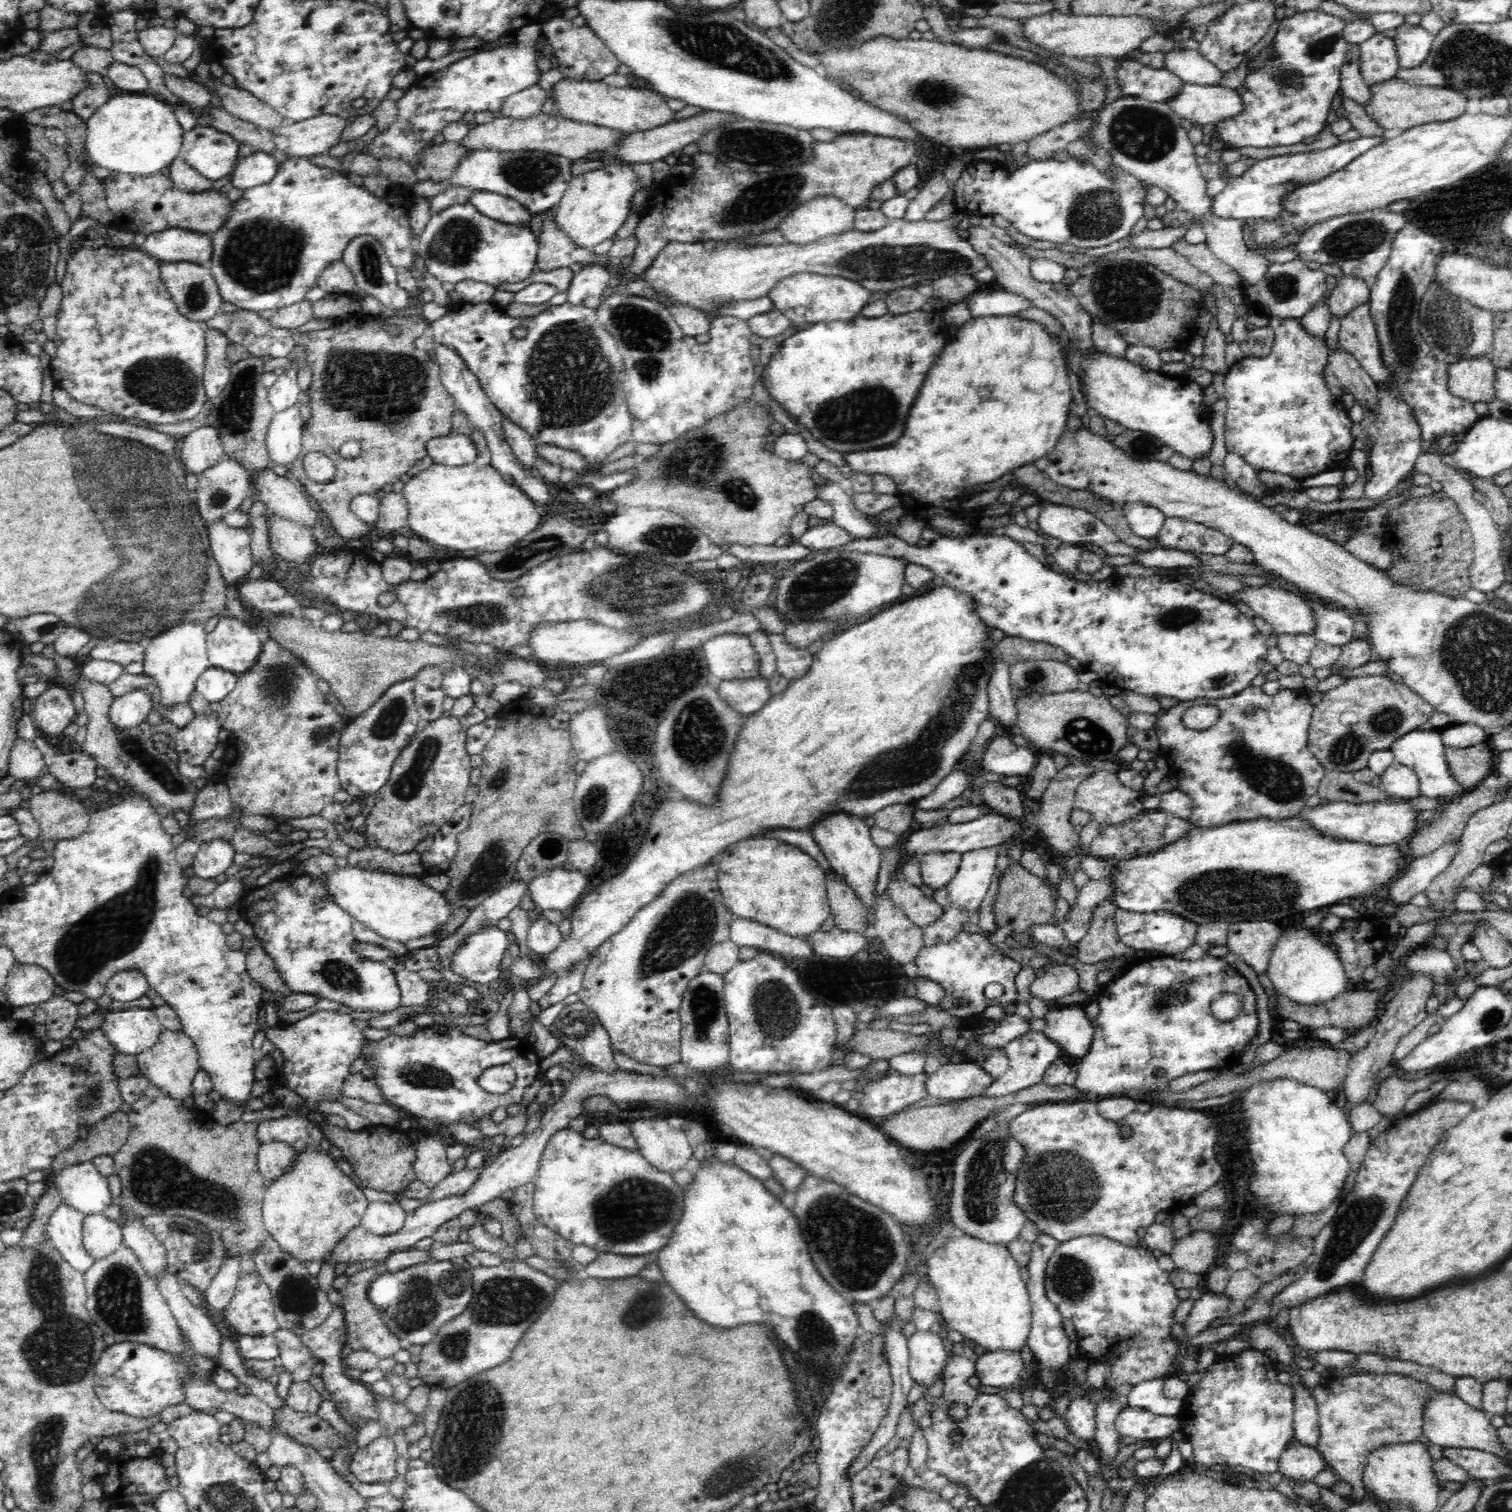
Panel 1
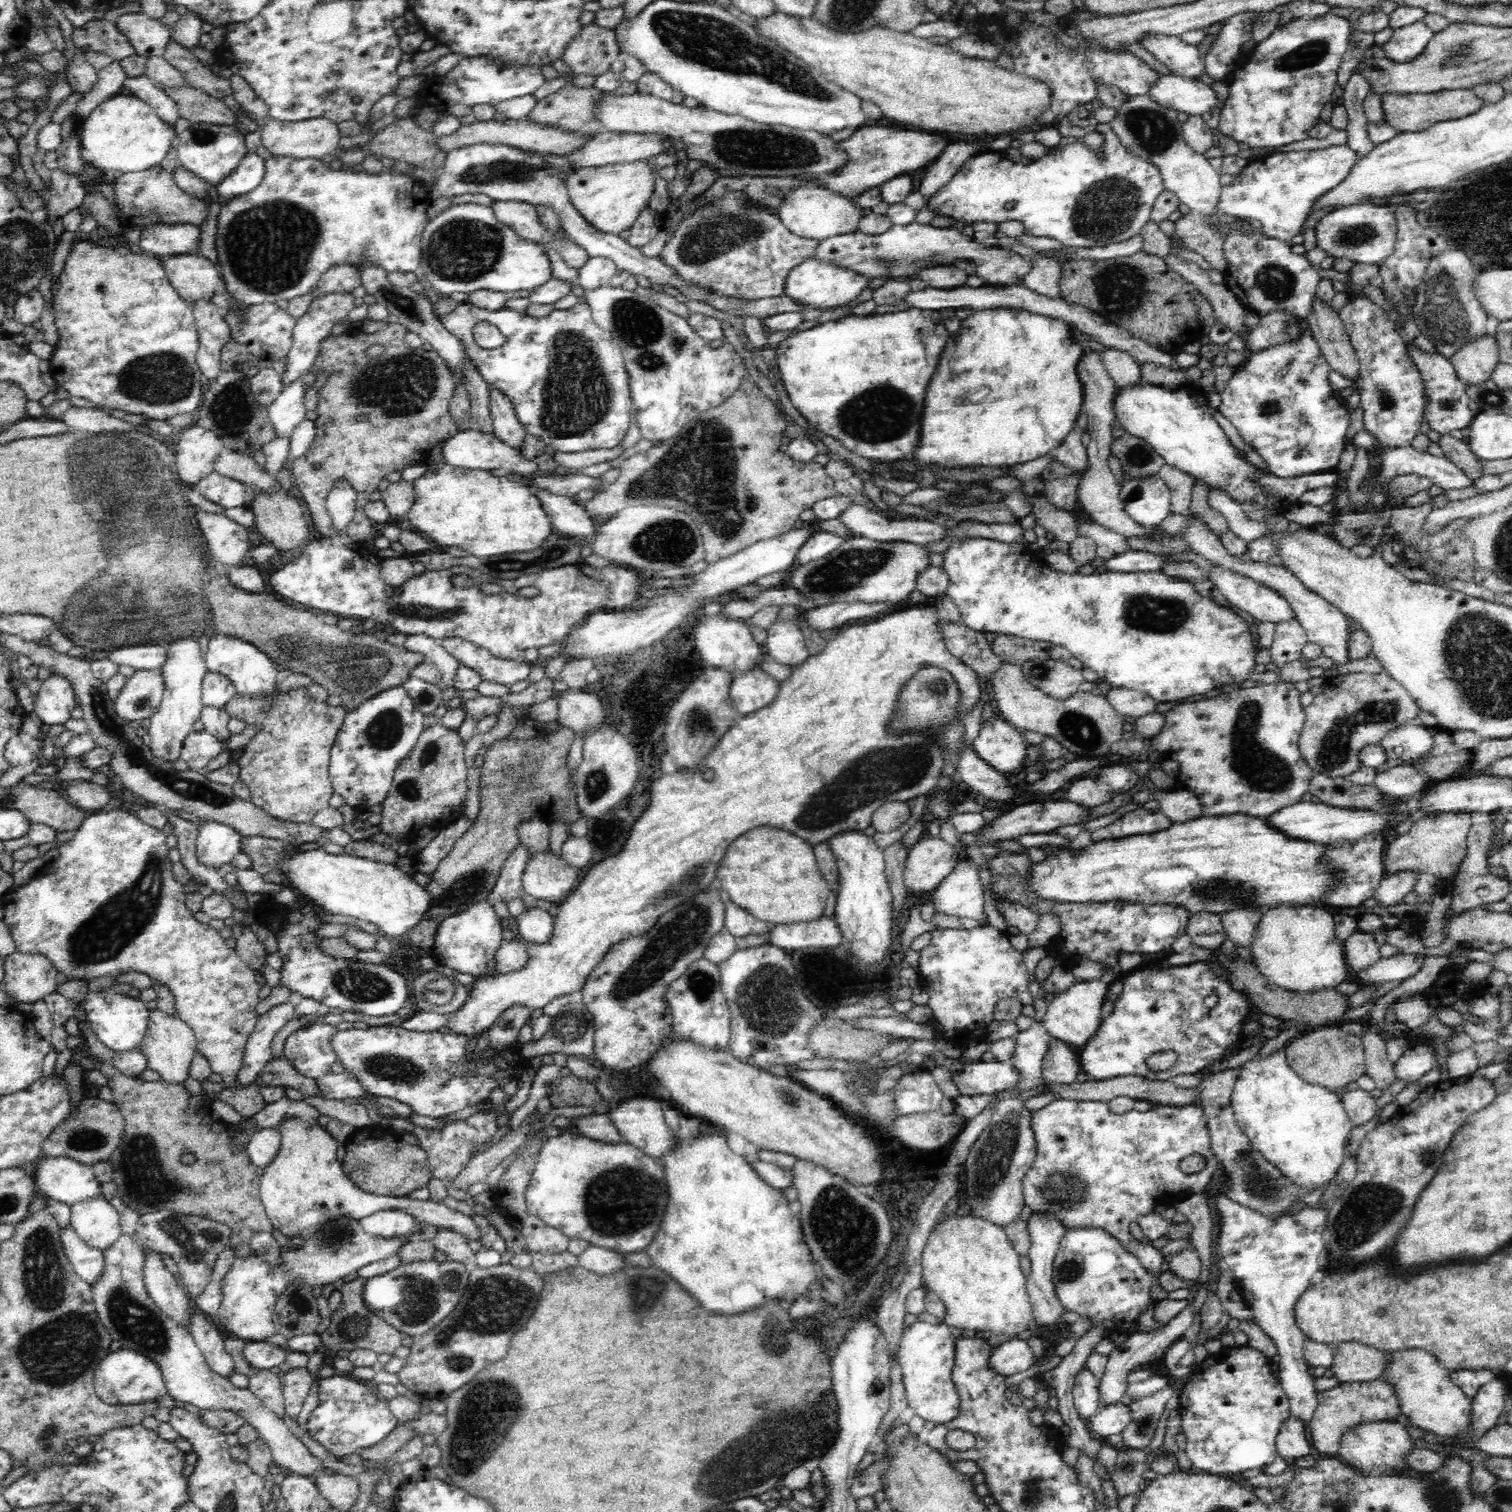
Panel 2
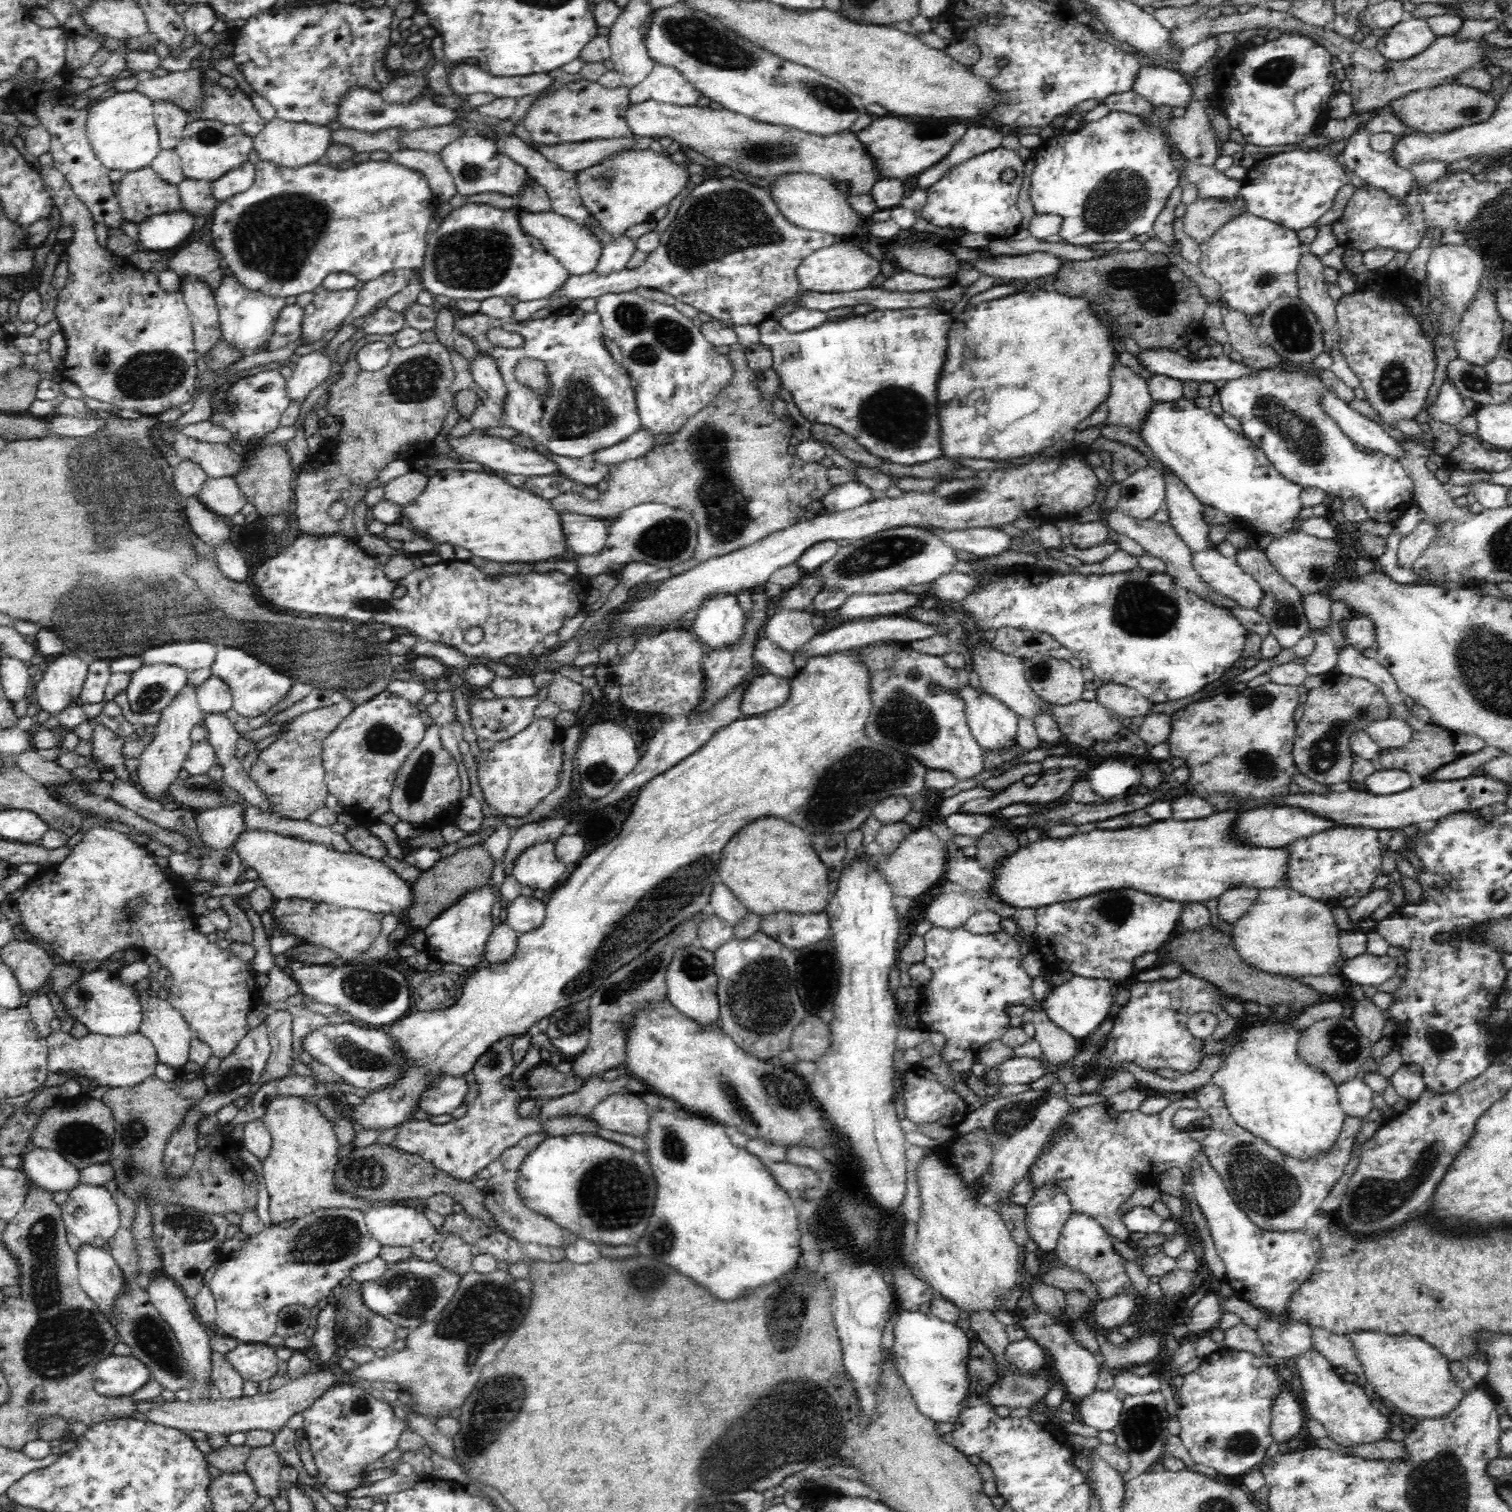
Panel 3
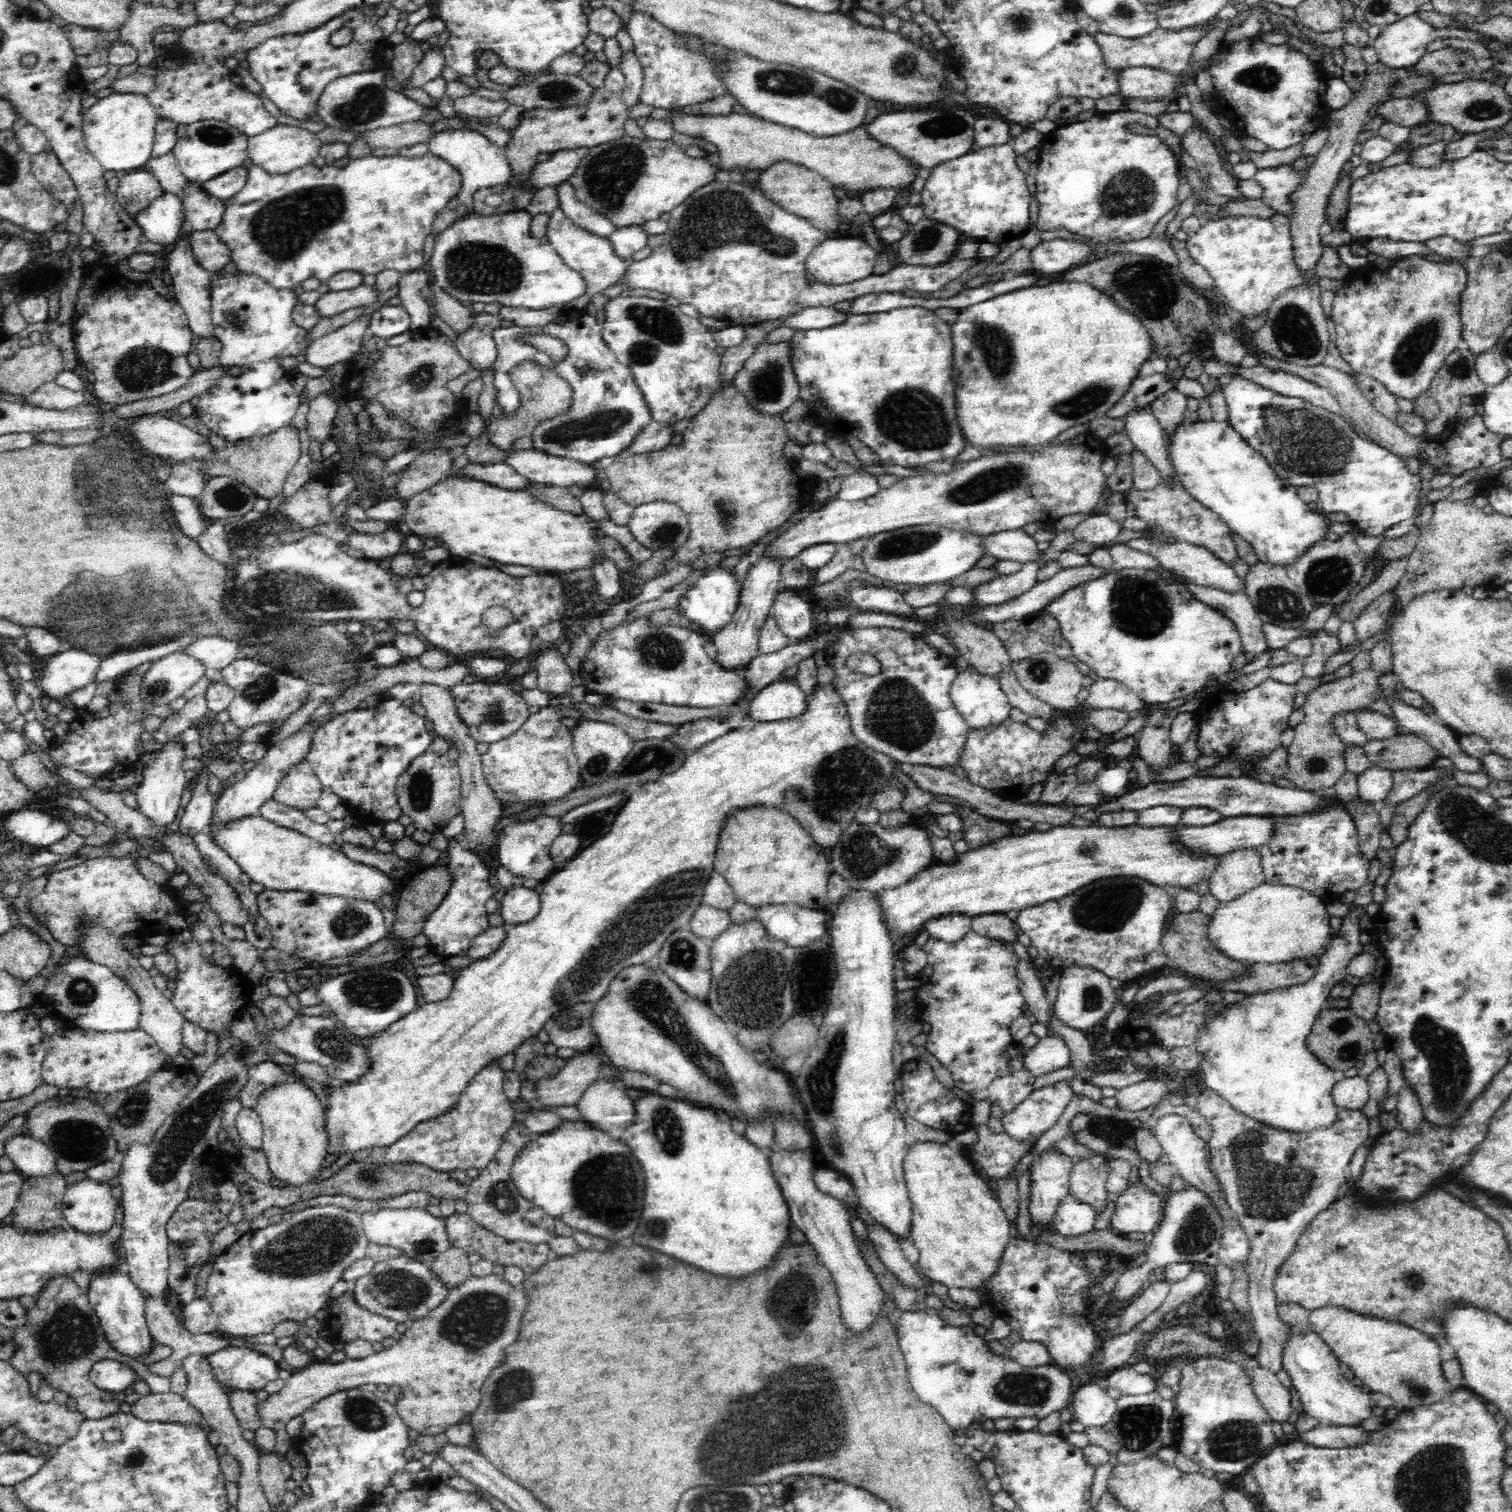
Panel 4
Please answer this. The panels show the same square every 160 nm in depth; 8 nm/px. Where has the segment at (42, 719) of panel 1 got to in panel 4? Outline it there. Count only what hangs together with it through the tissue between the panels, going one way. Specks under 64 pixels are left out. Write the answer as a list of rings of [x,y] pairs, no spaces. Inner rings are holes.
[[[64,646],[52,656],[42,672],[40,686],[42,694],[50,700],[66,702],[69,694],[94,682],[101,666],[102,656],[86,650],[70,650]]]

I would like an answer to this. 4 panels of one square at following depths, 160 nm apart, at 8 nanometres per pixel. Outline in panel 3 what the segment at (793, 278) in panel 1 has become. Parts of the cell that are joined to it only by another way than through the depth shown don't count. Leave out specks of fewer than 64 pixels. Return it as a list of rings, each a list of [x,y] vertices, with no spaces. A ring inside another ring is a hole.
[[[850,239],[815,250],[797,268],[800,288],[816,292],[848,292],[868,288],[878,274],[880,274],[880,261],[851,243]]]

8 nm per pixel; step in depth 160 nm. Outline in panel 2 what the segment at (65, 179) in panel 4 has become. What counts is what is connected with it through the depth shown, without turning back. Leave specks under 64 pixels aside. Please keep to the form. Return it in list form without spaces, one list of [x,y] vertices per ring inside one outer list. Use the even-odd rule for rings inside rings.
[[[75,237],[58,281],[52,305],[59,339],[49,359],[49,370],[57,388],[97,406],[144,414],[152,420],[166,421],[184,412],[195,414],[206,382],[196,360],[199,334],[193,305],[177,293],[158,260],[144,252],[134,254],[127,243],[118,249],[112,243],[97,246]]]

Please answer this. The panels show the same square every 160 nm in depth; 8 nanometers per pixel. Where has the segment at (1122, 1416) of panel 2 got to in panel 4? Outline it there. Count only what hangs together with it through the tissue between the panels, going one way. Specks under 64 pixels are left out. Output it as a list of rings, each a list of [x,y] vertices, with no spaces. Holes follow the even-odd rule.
[[[1095,1383],[1082,1385],[1071,1399],[1073,1419],[1087,1426],[1104,1426],[1117,1411],[1117,1400],[1108,1395],[1107,1389]]]

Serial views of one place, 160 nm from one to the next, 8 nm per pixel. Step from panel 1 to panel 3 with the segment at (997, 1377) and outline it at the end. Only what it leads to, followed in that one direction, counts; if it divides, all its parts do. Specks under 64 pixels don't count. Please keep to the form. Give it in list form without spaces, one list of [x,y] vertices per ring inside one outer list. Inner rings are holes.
[[[1025,1337],[1022,1340],[1011,1342],[1003,1357],[1005,1364],[1014,1364],[1018,1370],[1038,1370],[1048,1364],[1046,1353],[1034,1340]]]

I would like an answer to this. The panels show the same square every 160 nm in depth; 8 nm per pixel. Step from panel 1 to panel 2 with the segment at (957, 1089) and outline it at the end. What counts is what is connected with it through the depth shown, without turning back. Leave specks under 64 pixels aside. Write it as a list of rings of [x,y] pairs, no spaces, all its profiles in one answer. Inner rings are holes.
[[[976,1059],[974,1064],[964,1063],[960,1072],[952,1074],[952,1081],[960,1095],[995,1094],[1009,1089],[1021,1081],[1021,1070],[1017,1070],[1011,1059],[1005,1062],[984,1062]]]

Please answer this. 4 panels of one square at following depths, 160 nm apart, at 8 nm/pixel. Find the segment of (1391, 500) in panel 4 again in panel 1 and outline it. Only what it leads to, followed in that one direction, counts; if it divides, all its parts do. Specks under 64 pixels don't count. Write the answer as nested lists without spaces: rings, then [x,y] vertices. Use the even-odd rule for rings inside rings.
[[[1269,317],[1269,320],[1275,334],[1272,350],[1260,358],[1244,357],[1225,374],[1226,450],[1242,456],[1256,470],[1282,472],[1295,479],[1340,470],[1342,462],[1349,460],[1355,439],[1352,438],[1352,423],[1341,397],[1332,394],[1324,379],[1329,352],[1325,339],[1309,334],[1298,318]]]

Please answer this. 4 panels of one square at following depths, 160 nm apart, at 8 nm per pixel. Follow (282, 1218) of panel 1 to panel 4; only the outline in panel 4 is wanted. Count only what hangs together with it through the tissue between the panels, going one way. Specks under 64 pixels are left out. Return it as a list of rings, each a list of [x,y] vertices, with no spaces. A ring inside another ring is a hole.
[[[290,1082],[275,1084],[268,1087],[258,1096],[258,1102],[253,1108],[261,1118],[263,1124],[263,1148],[261,1149],[267,1156],[271,1178],[281,1180],[284,1186],[304,1186],[312,1183],[322,1172],[322,1162],[326,1158],[328,1148],[328,1135],[324,1126],[324,1115],[326,1111],[318,1096],[303,1082]]]

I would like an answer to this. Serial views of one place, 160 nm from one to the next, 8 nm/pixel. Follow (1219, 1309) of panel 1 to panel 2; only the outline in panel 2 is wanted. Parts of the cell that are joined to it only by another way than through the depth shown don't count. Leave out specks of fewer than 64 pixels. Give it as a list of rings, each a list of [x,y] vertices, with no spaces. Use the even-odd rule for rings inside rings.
[[[1190,1302],[1184,1310],[1181,1310],[1170,1322],[1167,1322],[1159,1329],[1152,1330],[1152,1332],[1144,1332],[1144,1334],[1132,1332],[1121,1345],[1114,1347],[1112,1352],[1107,1355],[1107,1365],[1099,1382],[1100,1405],[1120,1404],[1120,1400],[1122,1400],[1122,1396],[1127,1390],[1126,1377],[1131,1371],[1135,1370],[1134,1367],[1138,1369],[1142,1364],[1158,1360],[1162,1356],[1164,1357],[1164,1354],[1166,1354],[1164,1352],[1168,1351],[1174,1342],[1184,1337],[1184,1332],[1192,1326],[1194,1320],[1196,1320],[1196,1308]]]

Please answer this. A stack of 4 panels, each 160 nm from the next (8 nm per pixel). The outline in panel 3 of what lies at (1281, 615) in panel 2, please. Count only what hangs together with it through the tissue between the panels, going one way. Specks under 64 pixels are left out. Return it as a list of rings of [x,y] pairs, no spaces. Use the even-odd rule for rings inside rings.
[[[1204,548],[1191,554],[1195,573],[1212,591],[1236,601],[1242,608],[1258,609],[1264,592],[1254,577],[1246,574],[1235,558],[1222,556],[1215,548]]]

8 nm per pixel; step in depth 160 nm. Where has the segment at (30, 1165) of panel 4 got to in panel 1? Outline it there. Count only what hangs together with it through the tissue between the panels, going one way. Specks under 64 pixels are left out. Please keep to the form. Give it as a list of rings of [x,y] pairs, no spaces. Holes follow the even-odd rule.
[[[92,1161],[71,1163],[54,1175],[53,1186],[58,1188],[63,1204],[86,1214],[103,1211],[112,1203],[108,1177]]]

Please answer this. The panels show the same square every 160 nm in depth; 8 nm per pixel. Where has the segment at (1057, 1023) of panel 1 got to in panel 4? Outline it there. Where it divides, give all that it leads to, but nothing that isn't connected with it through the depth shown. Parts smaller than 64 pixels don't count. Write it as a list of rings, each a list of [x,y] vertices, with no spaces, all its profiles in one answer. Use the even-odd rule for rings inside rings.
[[[1072,963],[1062,969],[1056,982],[1056,1000],[1052,1008],[1054,1018],[1080,1032],[1087,1032],[1089,1028],[1103,1023],[1120,1000],[1114,988],[1110,987],[1110,979],[1096,967],[1082,963]]]

